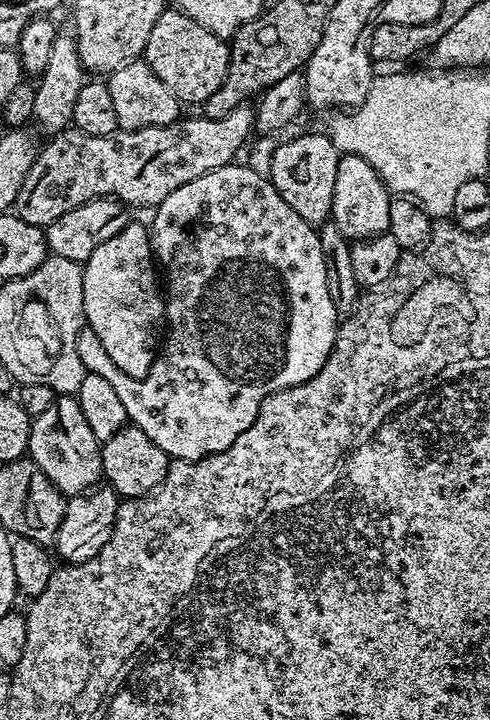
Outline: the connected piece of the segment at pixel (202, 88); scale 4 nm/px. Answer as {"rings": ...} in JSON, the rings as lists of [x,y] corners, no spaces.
{"rings":[[[166,10],[158,18],[158,22],[154,22],[154,30],[150,30],[150,38],[146,42],[142,58],[150,66],[150,70],[154,70],[154,74],[158,74],[158,78],[162,78],[166,86],[170,86],[172,93],[180,99],[181,105],[200,106],[206,98],[210,98],[210,94],[214,94],[214,90],[218,90],[218,86],[222,86],[226,78],[228,50],[225,37],[215,36],[213,32],[206,30],[206,26],[194,22],[194,18],[190,18],[185,12]]]}

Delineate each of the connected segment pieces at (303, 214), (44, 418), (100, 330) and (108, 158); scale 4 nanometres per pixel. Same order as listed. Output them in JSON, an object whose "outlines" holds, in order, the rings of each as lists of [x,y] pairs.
{"outlines":[[[[323,131],[308,132],[280,144],[272,152],[270,179],[276,192],[306,223],[319,226],[332,215],[334,198],[334,174],[338,174],[341,153],[332,145],[332,139]]],[[[59,395],[45,413],[32,420],[28,435],[28,454],[37,467],[64,495],[76,495],[95,487],[101,470],[101,441],[94,436],[82,414],[79,401],[73,395]]],[[[129,222],[122,230],[118,230],[118,234],[114,234],[114,238],[102,242],[102,246],[98,246],[94,254],[90,254],[82,267],[82,306],[87,327],[98,334],[98,342],[102,342],[106,354],[110,354],[110,362],[114,362],[118,370],[128,376],[143,378],[156,360],[162,344],[162,329],[166,324],[166,296],[161,285],[160,288],[156,285],[158,264],[152,250],[151,231],[145,225],[143,228],[136,222]]],[[[239,104],[230,114],[217,120],[209,116],[185,115],[183,118],[170,122],[166,126],[150,126],[142,130],[126,132],[117,130],[109,136],[95,136],[69,126],[57,136],[47,141],[48,145],[41,147],[36,153],[34,166],[30,166],[30,174],[22,182],[22,194],[18,194],[15,215],[24,223],[46,226],[54,222],[54,218],[62,218],[66,210],[74,210],[74,206],[82,206],[86,202],[96,200],[99,196],[107,196],[119,200],[125,206],[132,204],[161,204],[178,186],[198,178],[215,168],[221,168],[233,163],[240,152],[240,147],[248,140],[248,135],[254,132],[254,112],[248,104]]]]}

